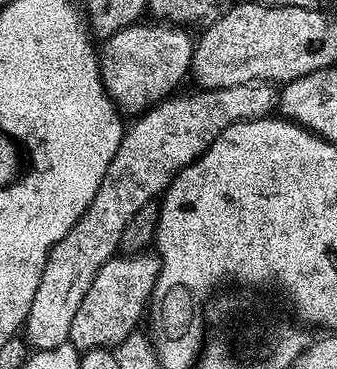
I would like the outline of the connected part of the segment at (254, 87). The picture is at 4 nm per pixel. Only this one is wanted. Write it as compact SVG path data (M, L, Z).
M269 82L197 90L194 96L181 95L174 95L153 105L152 108L140 113L134 119L137 121L133 125L130 123L126 127L119 150L95 198L91 198L91 206L87 206L87 210L77 219L75 226L71 226L69 233L51 250L47 266L43 270L43 278L39 278L39 290L35 290L31 310L23 325L23 339L30 349L42 352L69 343L71 322L79 310L79 302L83 302L83 294L87 294L91 282L95 282L95 274L99 274L103 265L118 255L123 230L138 210L143 210L143 206L154 203L169 187L169 183L174 180L177 173L198 160L209 149L211 142L215 142L215 138L219 138L219 134L227 130L227 126L238 124L241 120L259 120L268 117L272 113L269 111L272 108L274 111L279 104L278 89Z

